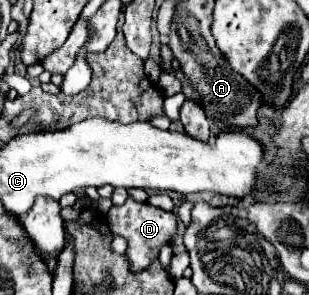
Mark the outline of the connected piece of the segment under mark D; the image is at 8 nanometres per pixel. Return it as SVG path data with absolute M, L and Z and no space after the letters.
M127 198L127 202L121 204L121 206L113 206L107 212L107 218L109 218L111 232L117 234L117 236L123 236L127 240L125 256L127 256L131 272L141 272L141 270L149 268L149 264L153 260L157 260L159 250L165 244L171 244L173 236L177 234L177 216L173 212L165 212L157 206L147 204L147 202L139 204L133 198Z

